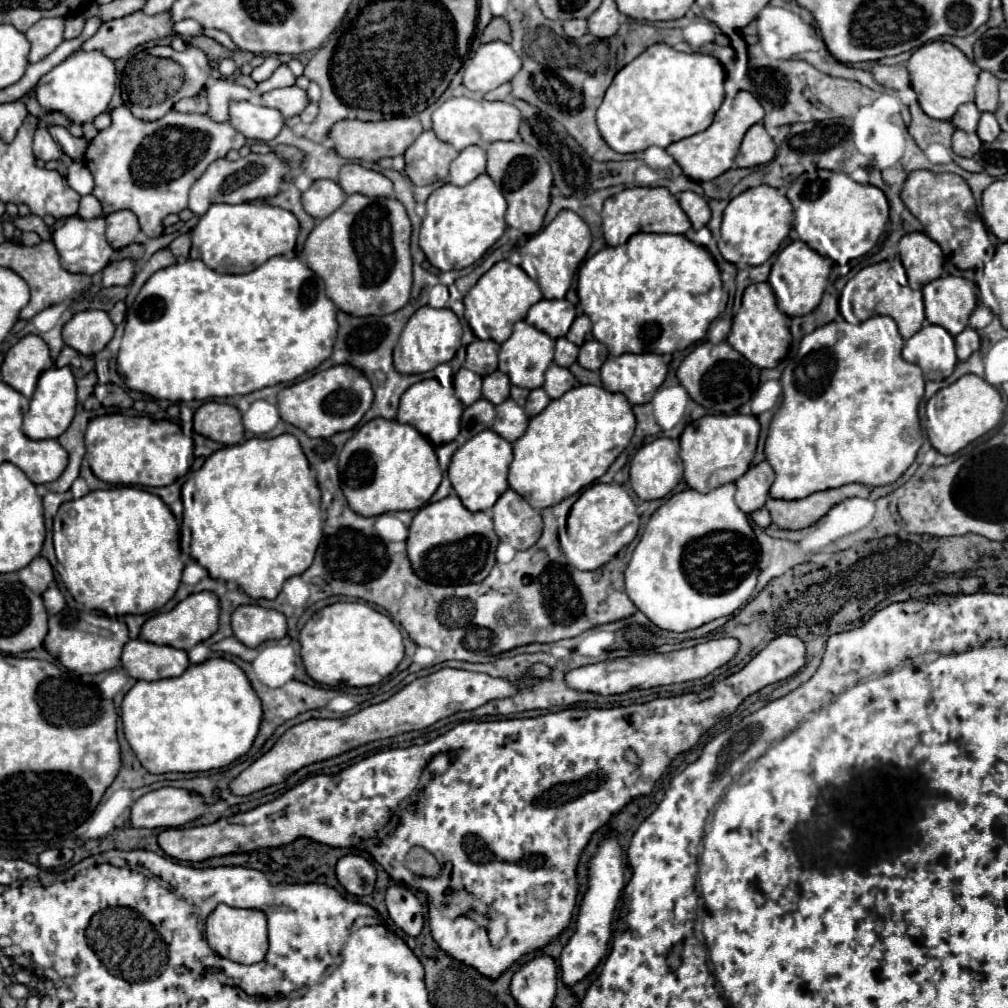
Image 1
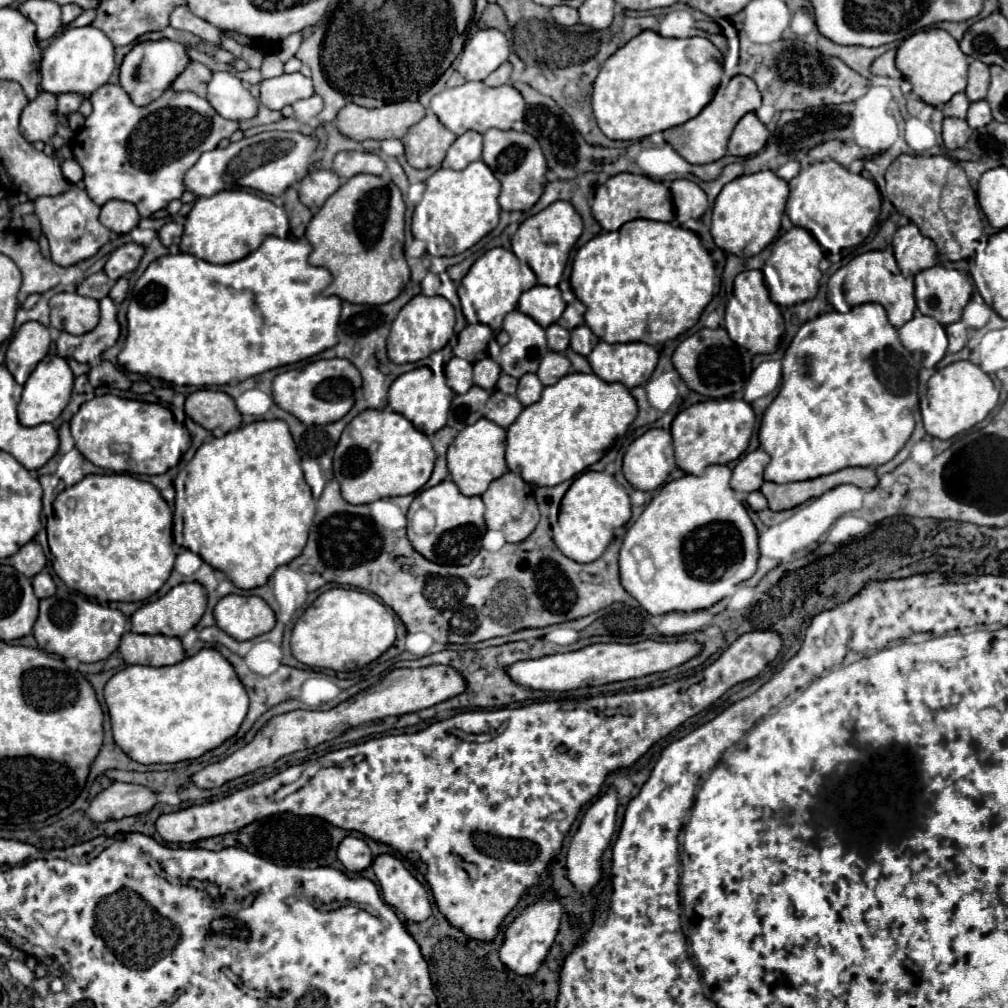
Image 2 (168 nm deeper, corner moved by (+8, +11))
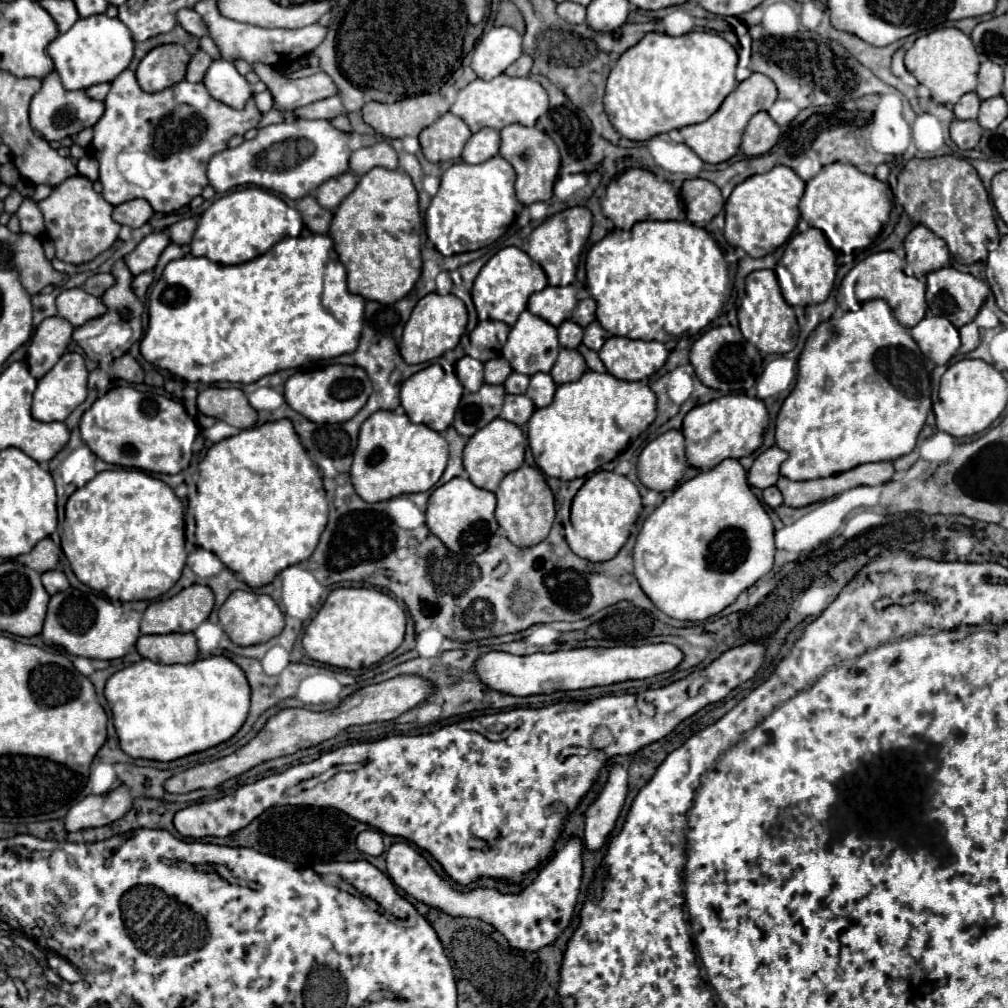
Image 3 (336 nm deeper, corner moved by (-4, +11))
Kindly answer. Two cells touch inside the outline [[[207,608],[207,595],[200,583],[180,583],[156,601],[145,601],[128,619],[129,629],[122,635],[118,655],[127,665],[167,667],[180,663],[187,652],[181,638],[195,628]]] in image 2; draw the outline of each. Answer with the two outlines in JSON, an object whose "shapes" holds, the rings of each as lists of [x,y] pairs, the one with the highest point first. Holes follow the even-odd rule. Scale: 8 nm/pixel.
{"shapes":[[[[180,583],[156,601],[143,602],[142,606],[129,617],[128,625],[133,633],[182,638],[190,629],[195,628],[206,608],[207,595],[200,583]]],[[[128,629],[117,654],[127,665],[167,667],[183,661],[187,652],[179,637],[138,634]]]]}

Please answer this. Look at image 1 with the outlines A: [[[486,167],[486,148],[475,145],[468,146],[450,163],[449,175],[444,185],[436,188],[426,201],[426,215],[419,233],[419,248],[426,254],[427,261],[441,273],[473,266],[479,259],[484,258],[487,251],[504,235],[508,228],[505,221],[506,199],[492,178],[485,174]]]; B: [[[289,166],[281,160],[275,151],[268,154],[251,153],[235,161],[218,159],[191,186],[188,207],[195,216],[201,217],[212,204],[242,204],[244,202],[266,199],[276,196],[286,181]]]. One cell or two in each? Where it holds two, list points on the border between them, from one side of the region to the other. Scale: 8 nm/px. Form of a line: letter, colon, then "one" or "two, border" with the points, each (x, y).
A: two, border (484, 174), (478, 175), (472, 181), (461, 186), (446, 182)
B: one

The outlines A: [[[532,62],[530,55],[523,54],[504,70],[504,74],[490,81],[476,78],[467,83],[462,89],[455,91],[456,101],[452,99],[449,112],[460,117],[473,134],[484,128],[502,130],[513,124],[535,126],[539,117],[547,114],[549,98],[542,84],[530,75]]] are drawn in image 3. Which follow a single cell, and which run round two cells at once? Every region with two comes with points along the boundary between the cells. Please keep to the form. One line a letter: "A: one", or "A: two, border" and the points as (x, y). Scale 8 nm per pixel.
A: two, border (504, 74), (515, 77), (530, 76)

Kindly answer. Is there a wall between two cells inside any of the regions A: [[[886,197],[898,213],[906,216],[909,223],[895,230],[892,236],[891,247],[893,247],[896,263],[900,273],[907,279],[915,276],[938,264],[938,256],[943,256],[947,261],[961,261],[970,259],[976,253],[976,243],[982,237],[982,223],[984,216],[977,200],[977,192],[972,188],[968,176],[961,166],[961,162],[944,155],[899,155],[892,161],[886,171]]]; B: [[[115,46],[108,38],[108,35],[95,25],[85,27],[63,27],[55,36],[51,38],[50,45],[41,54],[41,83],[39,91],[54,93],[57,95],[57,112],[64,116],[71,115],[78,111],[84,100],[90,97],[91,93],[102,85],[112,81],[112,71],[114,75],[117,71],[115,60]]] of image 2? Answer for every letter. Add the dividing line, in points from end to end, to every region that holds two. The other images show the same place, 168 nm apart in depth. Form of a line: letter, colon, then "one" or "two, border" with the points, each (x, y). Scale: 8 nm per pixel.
A: two, border (909, 222), (913, 222), (935, 244), (939, 254)
B: two, border (57, 96), (62, 92), (78, 92), (86, 98)

